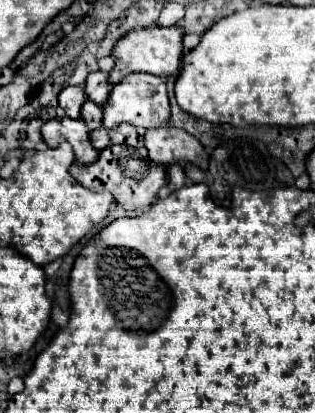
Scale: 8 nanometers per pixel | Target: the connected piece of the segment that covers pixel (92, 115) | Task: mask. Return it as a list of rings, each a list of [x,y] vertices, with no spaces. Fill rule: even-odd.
[[[86,100],[84,106],[82,106],[82,120],[86,122],[90,132],[102,128],[102,106]]]

